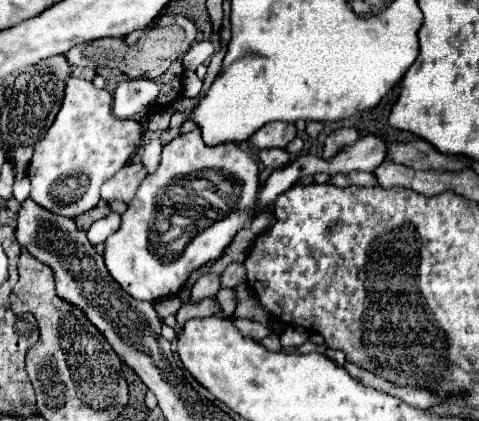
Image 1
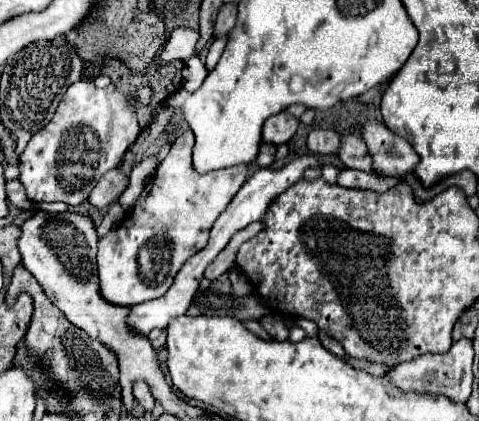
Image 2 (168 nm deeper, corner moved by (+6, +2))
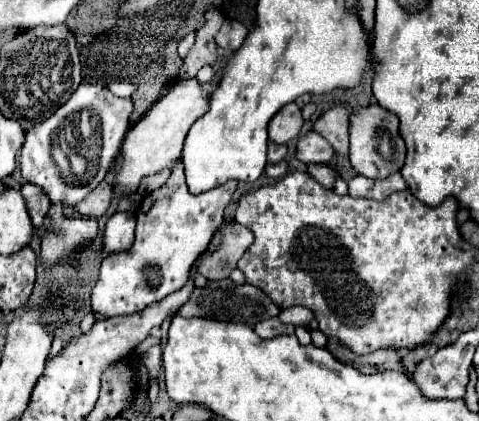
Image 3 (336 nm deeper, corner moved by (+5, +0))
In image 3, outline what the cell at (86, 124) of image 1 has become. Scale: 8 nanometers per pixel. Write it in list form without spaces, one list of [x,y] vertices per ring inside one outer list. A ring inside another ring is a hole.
[[[83,83],[71,99],[59,107],[47,121],[35,123],[27,131],[27,141],[21,149],[23,177],[39,185],[51,203],[75,207],[89,191],[93,191],[107,175],[113,159],[119,155],[123,137],[131,125],[131,99],[115,97],[107,87]]]

